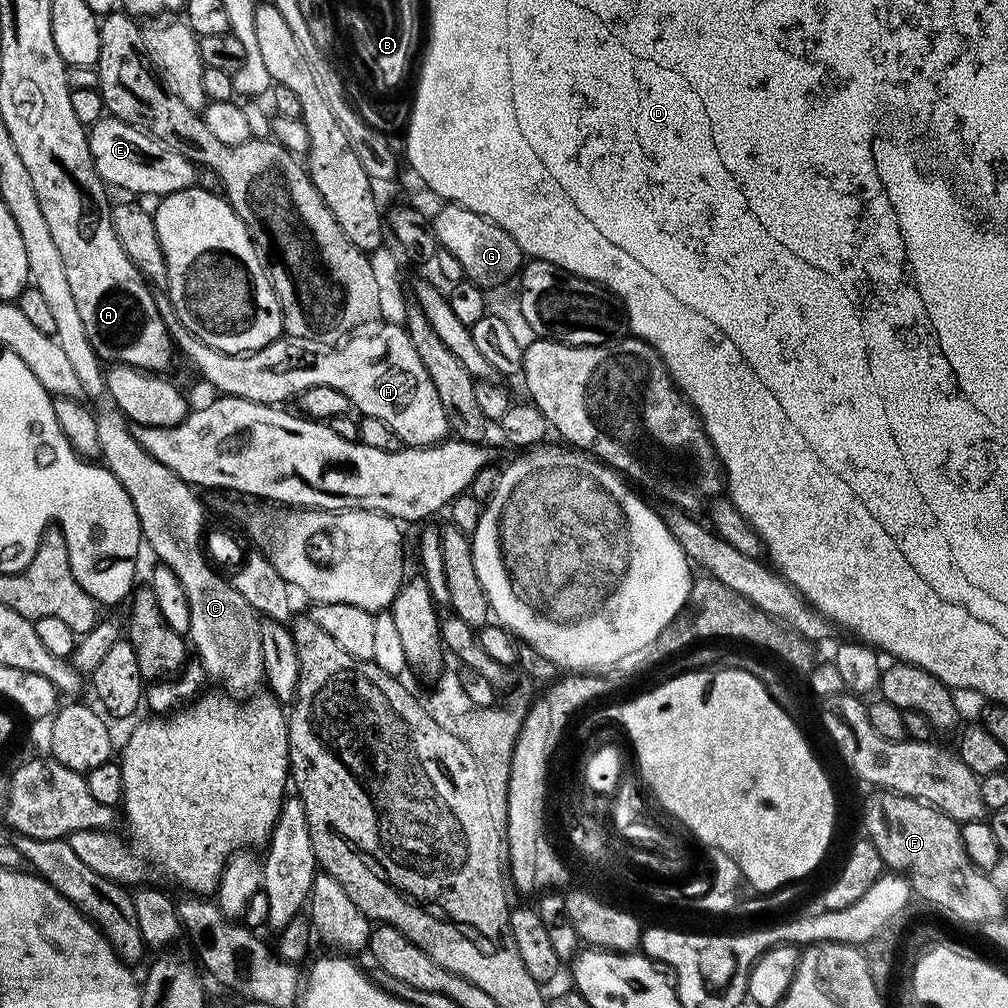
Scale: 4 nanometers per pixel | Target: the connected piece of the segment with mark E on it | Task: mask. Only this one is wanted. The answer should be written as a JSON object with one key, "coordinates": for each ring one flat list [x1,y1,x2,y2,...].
{"coordinates":[[105,118,91,125,88,145,96,173,105,185,121,188,124,192,137,192,140,196,159,198,196,184,197,165,178,154,160,140,148,136,133,124,115,118]]}

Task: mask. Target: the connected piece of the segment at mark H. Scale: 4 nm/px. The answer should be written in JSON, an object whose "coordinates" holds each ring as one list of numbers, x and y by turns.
{"coordinates":[[165,287,152,288,152,297,158,314,162,316,169,336,173,340,175,349,180,351,192,362,199,374,214,388,216,392,225,396,246,398,248,401,262,402,263,404,279,405,286,399,299,397,301,393,314,386,331,386,346,395,349,405,363,417,376,418,384,423,399,436,405,447,425,448,439,444,447,439,450,429,442,402,434,382,422,364,418,352,414,350,413,342,403,325,388,323,383,320,363,321,354,328,351,334,341,343,340,348,326,350,313,354,307,341,298,341,291,338,281,338,267,344,262,350,251,353,229,353,211,347,202,342,178,318,172,299,168,296]]}

